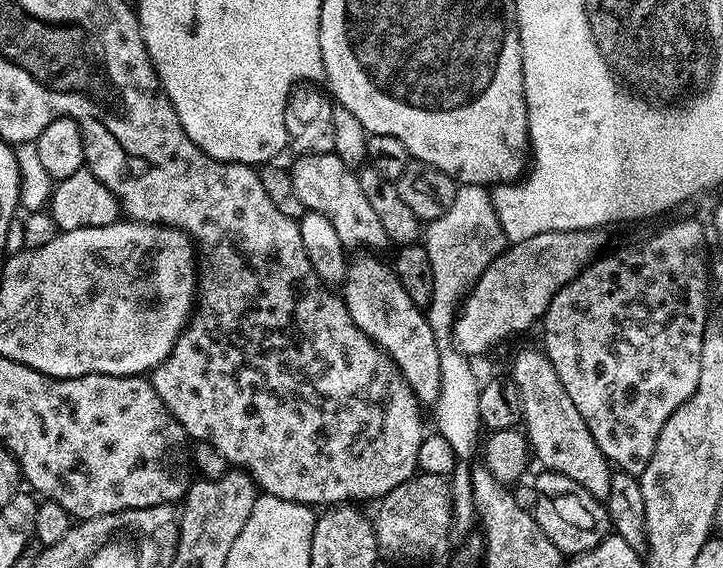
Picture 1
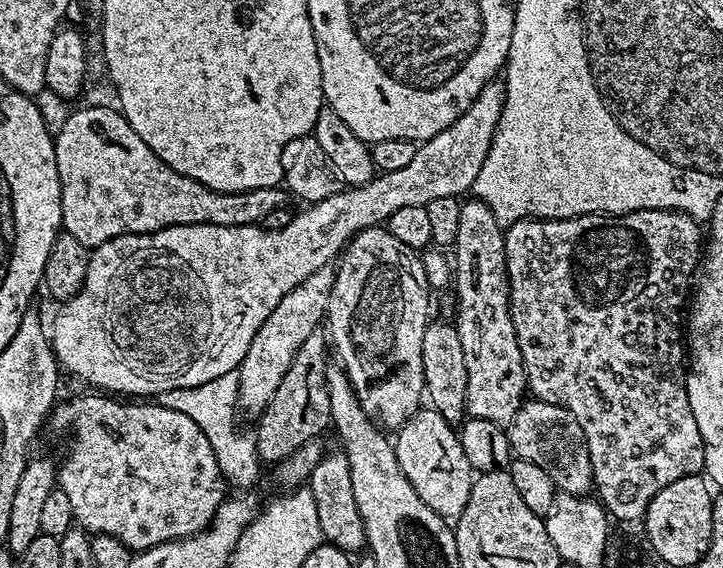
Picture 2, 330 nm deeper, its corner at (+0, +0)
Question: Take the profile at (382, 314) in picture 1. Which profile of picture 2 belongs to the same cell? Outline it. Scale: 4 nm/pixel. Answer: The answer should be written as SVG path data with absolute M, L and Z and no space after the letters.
M424 406L395 433L394 447L398 466L402 466L402 474L406 474L410 486L418 490L418 498L440 516L460 516L470 498L474 469L466 462L466 454L462 454L457 429L433 407Z

